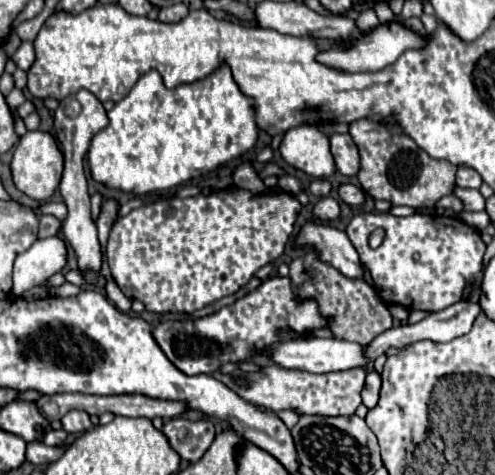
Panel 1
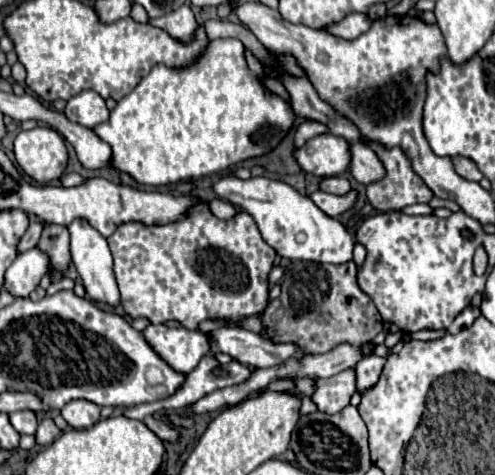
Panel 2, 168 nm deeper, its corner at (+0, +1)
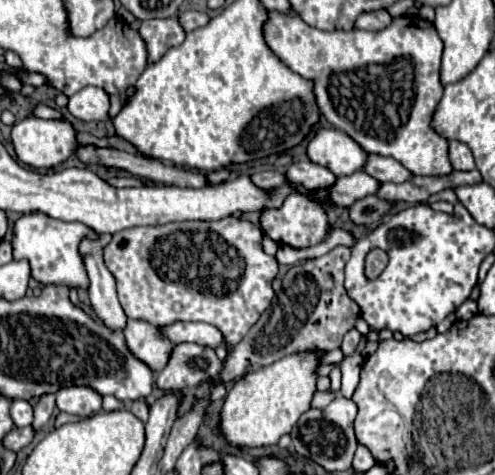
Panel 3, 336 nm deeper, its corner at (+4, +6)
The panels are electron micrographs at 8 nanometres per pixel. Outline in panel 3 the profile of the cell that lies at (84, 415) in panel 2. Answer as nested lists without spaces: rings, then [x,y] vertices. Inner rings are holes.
[[[72,385],[66,389],[58,389],[56,407],[64,413],[94,415],[102,411],[102,395],[94,393],[94,389],[86,389],[84,385]]]

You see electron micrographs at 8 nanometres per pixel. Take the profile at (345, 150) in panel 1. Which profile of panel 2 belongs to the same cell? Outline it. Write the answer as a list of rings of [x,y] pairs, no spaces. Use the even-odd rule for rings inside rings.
[[[354,142],[350,144],[350,174],[362,184],[370,184],[384,176],[384,166],[368,146]]]

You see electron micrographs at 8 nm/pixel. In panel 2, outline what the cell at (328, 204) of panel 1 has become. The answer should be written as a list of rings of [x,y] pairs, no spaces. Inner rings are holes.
[[[318,190],[318,192],[314,192],[310,198],[312,198],[312,202],[314,202],[324,214],[336,218],[336,216],[344,214],[348,208],[352,208],[352,204],[354,204],[354,200],[356,200],[356,192],[352,190],[352,192],[344,194],[344,196],[334,196],[334,194],[328,194],[328,192]]]

